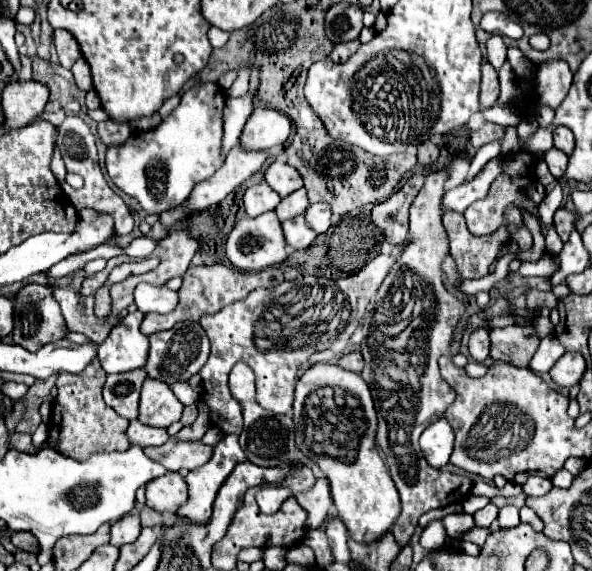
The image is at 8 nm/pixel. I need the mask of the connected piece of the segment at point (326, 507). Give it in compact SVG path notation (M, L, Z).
M319 478L311 490L299 492L297 494L297 502L307 512L305 528L307 530L317 530L323 524L323 520L327 518L329 510L333 508L331 490L327 486L327 480Z

